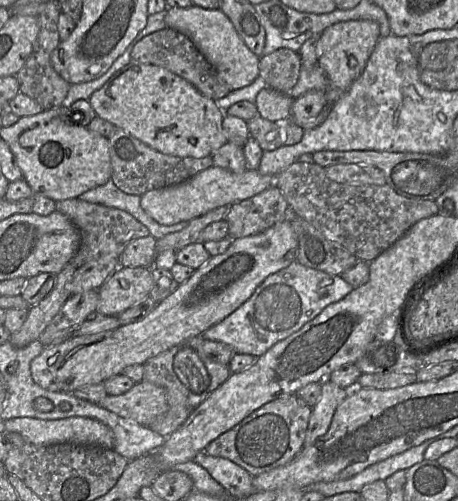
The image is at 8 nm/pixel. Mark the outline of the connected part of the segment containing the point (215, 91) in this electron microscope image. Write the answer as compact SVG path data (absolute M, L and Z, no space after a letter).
M165 27L139 40L132 49L131 62L163 67L187 80L201 94L213 101L225 97L231 91L190 38L173 28Z

